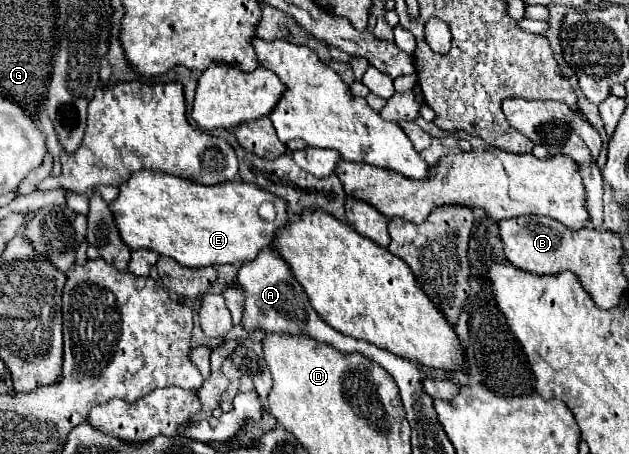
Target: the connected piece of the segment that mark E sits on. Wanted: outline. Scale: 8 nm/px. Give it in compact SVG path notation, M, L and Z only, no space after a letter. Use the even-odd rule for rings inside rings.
M140 170L136 174L132 174L126 182L122 182L118 186L118 196L110 204L110 208L112 208L112 216L114 216L116 228L120 232L120 238L130 250L148 248L160 256L174 258L188 268L250 262L250 260L254 260L254 256L260 250L264 250L272 244L276 230L280 226L288 224L286 202L254 184L246 184L242 180L230 180L230 182L218 184L218 186L204 186L204 184L188 182L184 178L176 178L176 176L164 174L164 172L148 172L148 170ZM264 202L274 204L274 208L276 208L274 220L264 220L258 214L258 208Z

